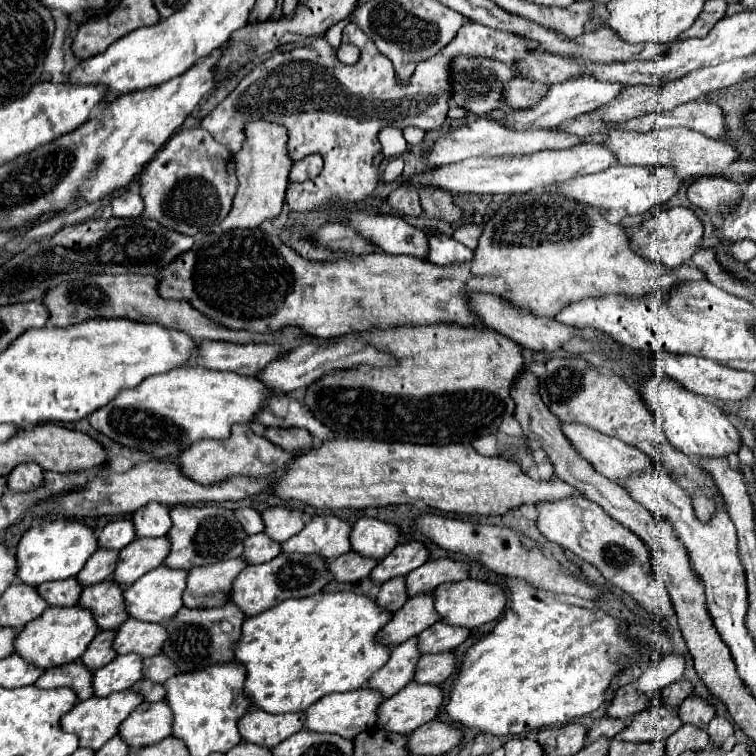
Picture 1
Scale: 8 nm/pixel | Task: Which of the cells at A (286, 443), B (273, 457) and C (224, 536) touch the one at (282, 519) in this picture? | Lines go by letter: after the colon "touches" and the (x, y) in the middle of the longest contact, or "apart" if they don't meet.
A: apart
B: apart
C: apart

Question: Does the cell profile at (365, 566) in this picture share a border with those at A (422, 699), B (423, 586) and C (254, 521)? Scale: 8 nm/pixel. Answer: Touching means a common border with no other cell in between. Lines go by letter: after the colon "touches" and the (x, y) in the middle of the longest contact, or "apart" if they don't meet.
A: apart
B: apart
C: apart

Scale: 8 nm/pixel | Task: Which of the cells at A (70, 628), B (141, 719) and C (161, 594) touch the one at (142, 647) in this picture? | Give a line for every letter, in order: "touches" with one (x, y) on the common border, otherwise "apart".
A: apart
B: apart
C: touches (145, 621)

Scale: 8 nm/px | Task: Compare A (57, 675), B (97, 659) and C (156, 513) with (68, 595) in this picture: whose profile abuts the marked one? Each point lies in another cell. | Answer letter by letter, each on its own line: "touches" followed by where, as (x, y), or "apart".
A: apart
B: apart
C: apart

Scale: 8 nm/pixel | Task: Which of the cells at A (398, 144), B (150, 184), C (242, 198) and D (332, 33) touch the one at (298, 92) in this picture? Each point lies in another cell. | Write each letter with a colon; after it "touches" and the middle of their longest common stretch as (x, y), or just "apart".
A: touches (385, 128)
B: touches (216, 140)
C: touches (267, 121)
D: touches (328, 43)

